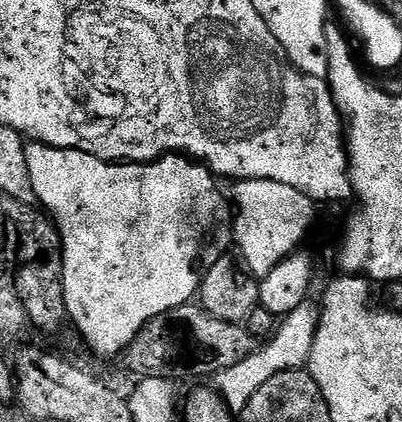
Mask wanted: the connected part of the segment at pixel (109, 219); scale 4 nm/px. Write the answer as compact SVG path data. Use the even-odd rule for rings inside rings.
M30 143L27 147L27 170L31 170L31 186L37 195L36 203L51 217L61 233L61 246L65 261L63 262L63 290L65 291L65 315L77 327L77 332L89 343L93 352L101 356L120 357L125 347L131 343L143 330L151 318L171 310L175 306L190 303L200 293L203 283L203 267L201 256L216 258L224 256L230 251L231 241L234 239L234 213L231 211L230 201L221 193L218 177L214 176L204 163L198 162L184 154L170 154L154 160L151 164L127 164L124 162L110 162L100 160L79 150L70 148L53 148L49 144Z

